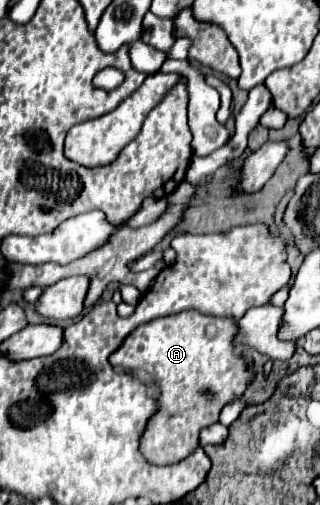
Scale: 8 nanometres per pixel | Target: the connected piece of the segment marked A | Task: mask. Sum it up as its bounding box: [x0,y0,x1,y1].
[108,311,254,465]

